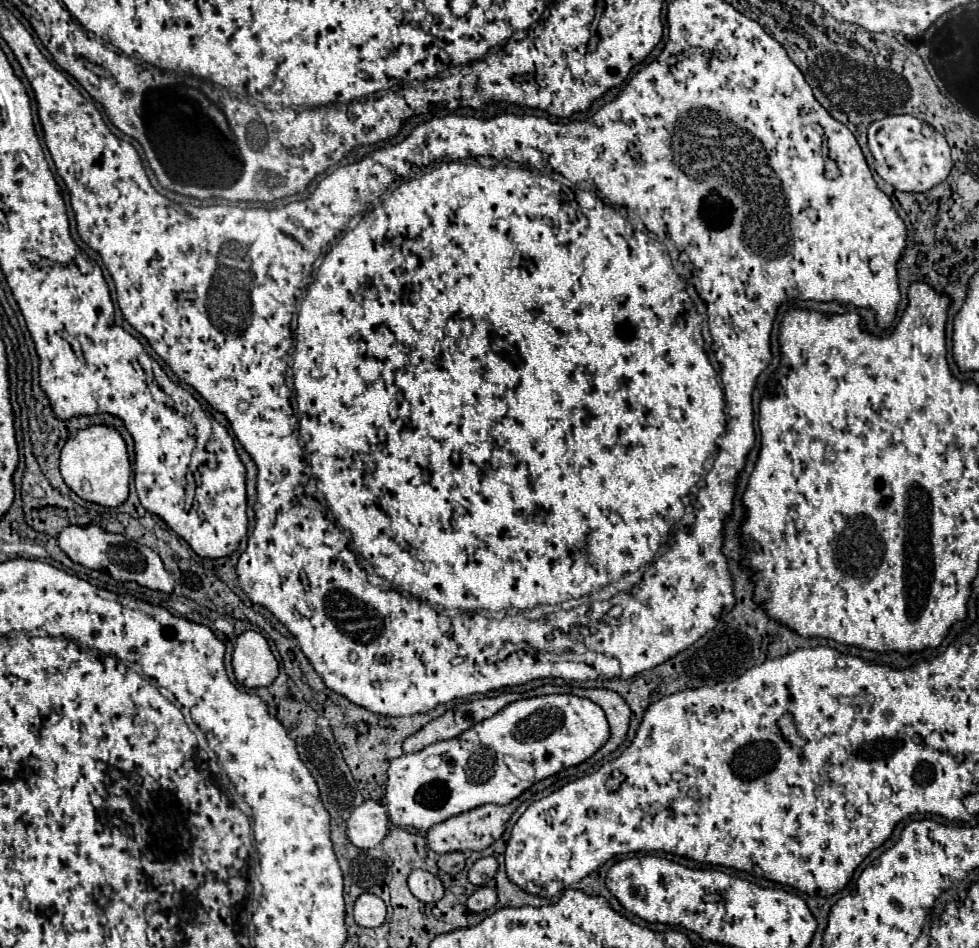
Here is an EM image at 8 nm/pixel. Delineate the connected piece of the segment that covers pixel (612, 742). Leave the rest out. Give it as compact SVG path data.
M574 688L572 692L596 702L606 712L606 718L610 722L610 738L604 744L604 748L600 750L600 760L602 760L604 756L614 752L624 742L626 732L628 732L628 724L630 724L630 708L628 708L626 700L612 690L604 690L604 688L594 688L594 690L578 688L576 690Z

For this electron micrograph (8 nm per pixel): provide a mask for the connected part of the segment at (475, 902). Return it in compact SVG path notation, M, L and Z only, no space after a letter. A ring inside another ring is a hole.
M488 886L476 888L476 892L466 902L470 912L484 912L484 910L494 908L494 904L496 904L496 890L488 888Z

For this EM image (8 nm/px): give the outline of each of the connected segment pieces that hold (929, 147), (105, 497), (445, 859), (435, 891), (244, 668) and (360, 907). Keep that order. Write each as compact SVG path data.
M908 114L886 116L872 122L868 128L868 146L876 158L876 172L902 192L926 192L946 180L952 168L946 138L926 122Z
M90 426L88 430L80 430L70 440L64 444L62 454L60 454L60 472L66 482L66 486L78 494L86 502L94 502L106 508L114 508L126 502L128 498L128 482L130 482L130 462L128 462L128 452L122 436L110 428L110 426Z
M450 852L438 858L438 868L440 872L446 872L446 874L458 874L464 868L464 862L466 862L466 856L462 852Z
M414 870L408 876L408 888L420 902L438 902L444 896L444 886L436 874Z
M248 630L236 638L232 668L238 684L246 688L270 686L278 676L278 662L260 632Z
M362 894L354 904L354 922L364 928L376 928L386 918L386 904L374 894Z

